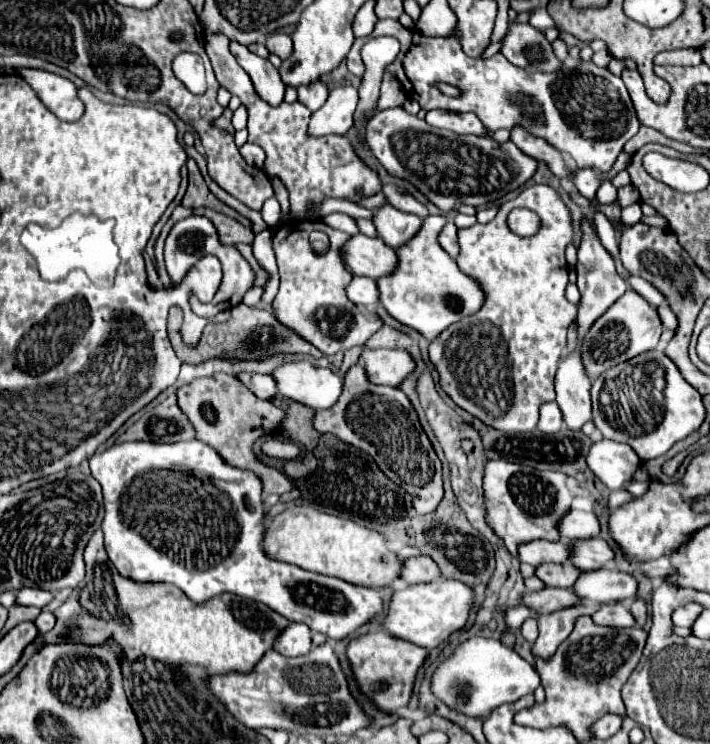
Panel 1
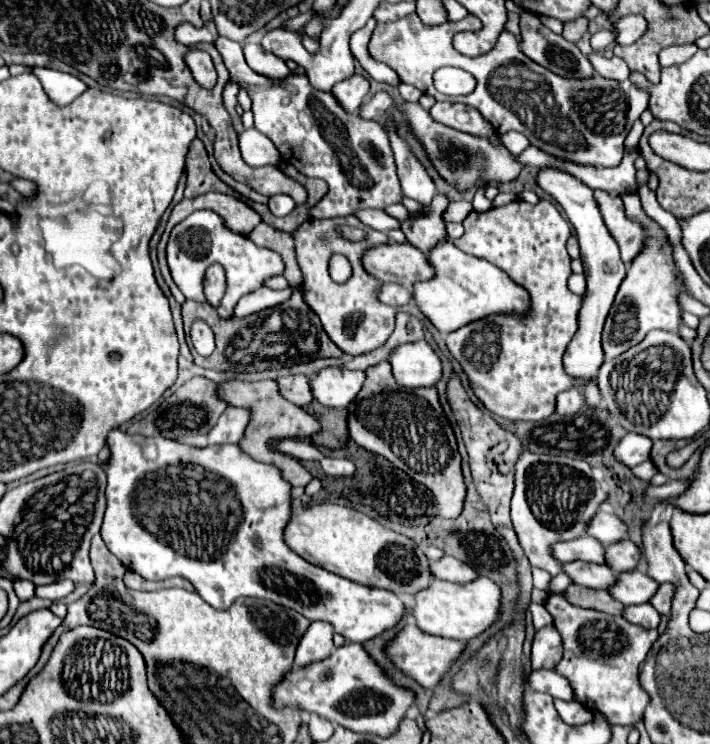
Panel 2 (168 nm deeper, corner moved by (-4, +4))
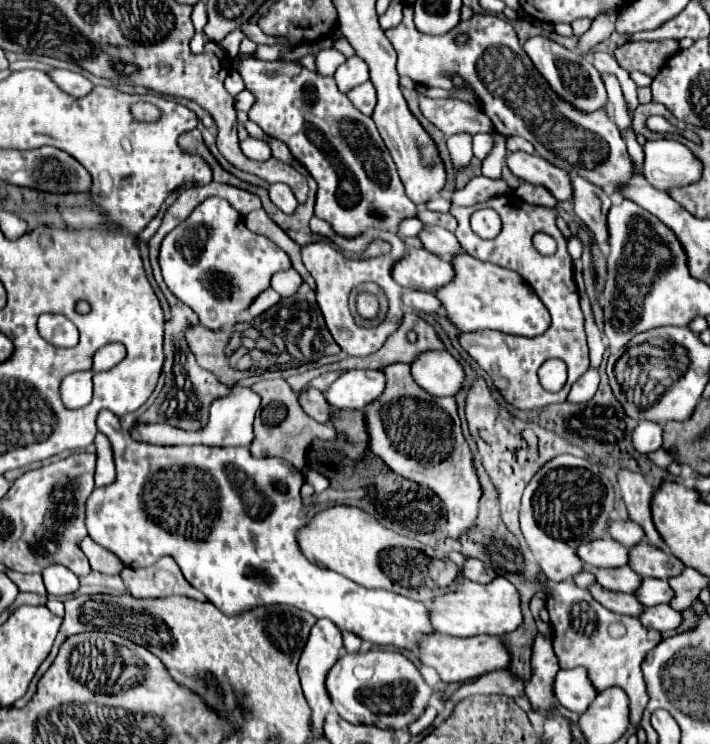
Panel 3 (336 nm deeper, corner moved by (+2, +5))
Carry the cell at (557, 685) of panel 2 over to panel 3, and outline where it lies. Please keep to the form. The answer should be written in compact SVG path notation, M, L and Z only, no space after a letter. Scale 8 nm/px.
M582 667L568 669L568 671L560 669L554 677L552 693L562 707L574 713L584 713L588 705L594 701L594 697L598 695L586 675L586 669Z

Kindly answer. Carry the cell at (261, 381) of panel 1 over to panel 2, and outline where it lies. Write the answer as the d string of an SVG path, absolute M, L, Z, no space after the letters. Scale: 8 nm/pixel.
M284 376L284 378L278 378L278 384L280 384L280 392L284 392L284 398L292 400L296 406L304 410L314 400L308 376Z

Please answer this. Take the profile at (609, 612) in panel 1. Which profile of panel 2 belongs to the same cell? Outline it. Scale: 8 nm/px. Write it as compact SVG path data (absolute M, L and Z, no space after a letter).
M640 604L640 606L628 606L624 612L624 618L632 624L640 624L644 628L658 628L660 626L660 614L652 604Z

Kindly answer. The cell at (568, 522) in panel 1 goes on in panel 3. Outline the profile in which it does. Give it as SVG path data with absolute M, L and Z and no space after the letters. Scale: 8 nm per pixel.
M612 521L606 531L612 539L622 543L624 547L634 547L644 539L642 527L638 527L634 521Z

